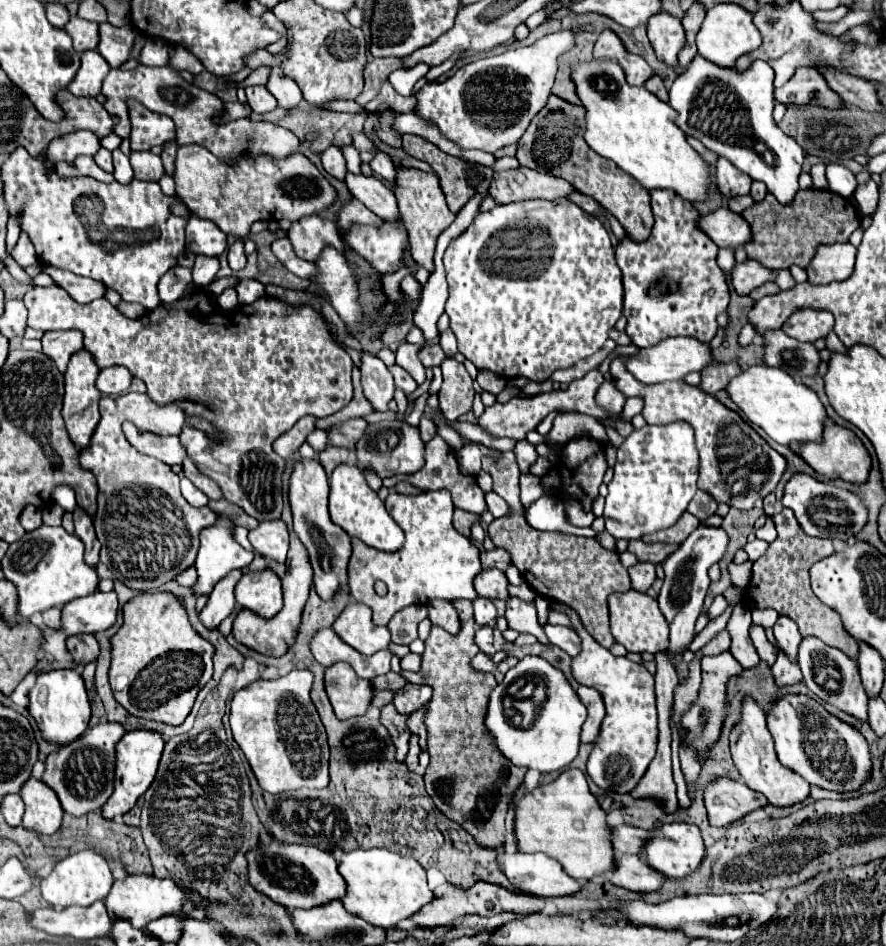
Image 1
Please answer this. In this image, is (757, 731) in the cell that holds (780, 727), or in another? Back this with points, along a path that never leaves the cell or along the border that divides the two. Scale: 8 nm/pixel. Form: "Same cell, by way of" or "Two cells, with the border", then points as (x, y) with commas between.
Two cells, with the border (765, 710), (767, 727), (773, 736), (778, 760), (786, 768), (798, 773), (798, 776), (804, 777), (805, 781), (810, 783), (810, 786)

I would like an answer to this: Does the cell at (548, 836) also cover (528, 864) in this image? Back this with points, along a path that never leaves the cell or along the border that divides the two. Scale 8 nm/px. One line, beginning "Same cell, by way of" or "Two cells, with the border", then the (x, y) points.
Two cells, with the border (518, 850), (530, 854), (544, 853), (552, 857), (563, 866), (567, 875), (583, 883)

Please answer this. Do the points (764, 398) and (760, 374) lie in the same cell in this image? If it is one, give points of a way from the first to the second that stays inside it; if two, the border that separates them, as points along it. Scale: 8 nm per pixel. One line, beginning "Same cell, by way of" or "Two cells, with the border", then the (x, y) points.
Same cell, by way of (762, 386)

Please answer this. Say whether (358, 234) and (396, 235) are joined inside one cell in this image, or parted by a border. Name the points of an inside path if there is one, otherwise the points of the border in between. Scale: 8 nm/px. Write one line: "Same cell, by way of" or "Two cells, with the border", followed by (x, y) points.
Same cell, by way of (374, 235)

